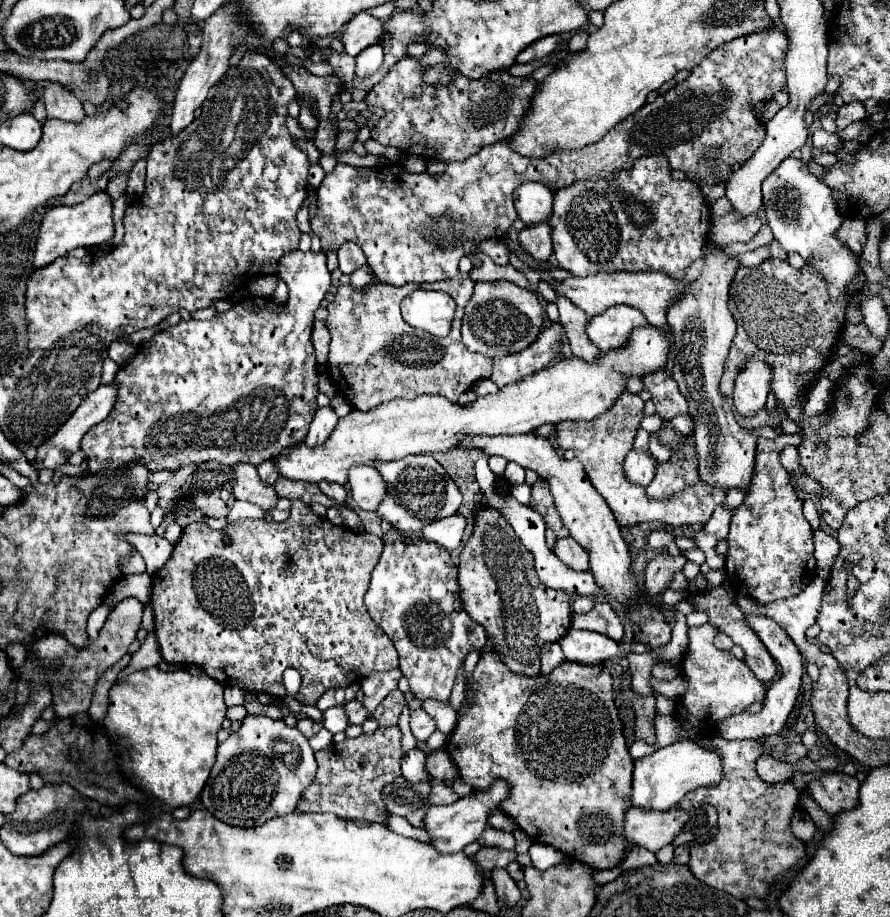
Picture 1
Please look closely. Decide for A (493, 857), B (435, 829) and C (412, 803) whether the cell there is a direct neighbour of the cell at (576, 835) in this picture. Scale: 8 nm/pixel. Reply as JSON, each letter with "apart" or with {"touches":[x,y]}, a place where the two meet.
{"A":"apart","B":{"touches":[492,784]},"C":"apart"}

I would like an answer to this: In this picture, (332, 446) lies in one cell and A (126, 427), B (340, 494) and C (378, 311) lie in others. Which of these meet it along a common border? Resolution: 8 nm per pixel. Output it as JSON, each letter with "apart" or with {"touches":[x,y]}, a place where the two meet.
{"A":{"touches":[295,444]},"B":{"touches":[332,481]},"C":{"touches":[406,398]}}

